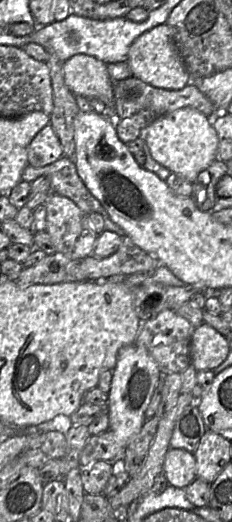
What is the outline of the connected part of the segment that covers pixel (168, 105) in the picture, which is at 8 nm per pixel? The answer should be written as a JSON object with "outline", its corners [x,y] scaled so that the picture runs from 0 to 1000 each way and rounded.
{"outline":[[[591,148],[483,157],[491,182],[491,209],[509,230],[560,228],[591,236],[591,243],[625,249],[668,228],[793,205],[836,207],[897,226],[927,224],[931,207],[905,190],[845,165],[810,161],[776,172],[716,172],[642,163]]]}

